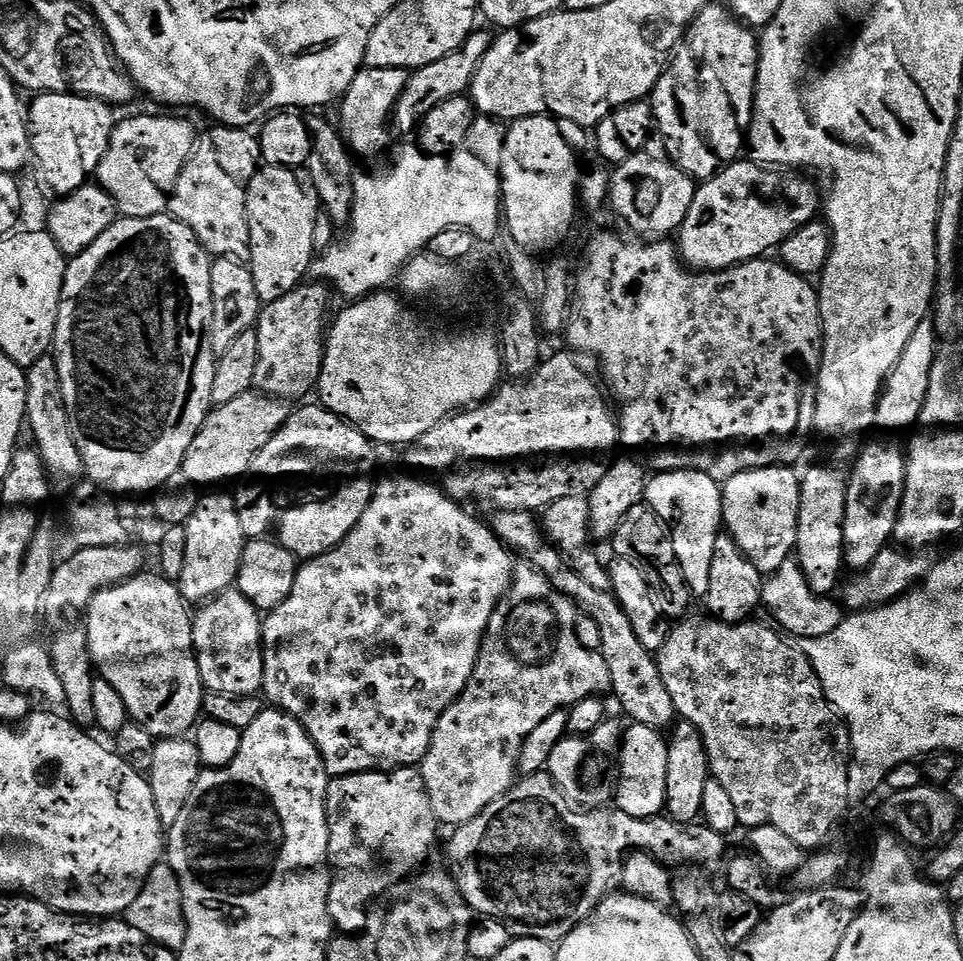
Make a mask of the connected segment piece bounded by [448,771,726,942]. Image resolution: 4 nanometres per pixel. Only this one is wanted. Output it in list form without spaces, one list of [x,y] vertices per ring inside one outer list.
[[[547,771],[535,772],[533,776],[523,777],[519,782],[513,784],[510,791],[502,798],[490,802],[490,806],[486,806],[486,810],[482,810],[482,814],[478,814],[478,818],[459,825],[453,832],[456,833],[453,834],[452,841],[448,844],[448,860],[452,863],[450,871],[456,880],[456,885],[460,887],[461,894],[466,898],[468,905],[472,907],[473,913],[480,918],[502,922],[511,930],[513,937],[525,936],[526,938],[538,938],[549,942],[565,940],[579,924],[584,923],[596,911],[596,907],[602,903],[604,897],[613,895],[623,885],[624,857],[633,850],[650,852],[655,856],[658,863],[667,864],[676,870],[685,866],[709,866],[708,864],[716,864],[720,859],[722,859],[721,861],[725,859],[725,837],[718,835],[714,830],[710,830],[707,824],[703,822],[680,824],[667,814],[651,816],[650,818],[634,818],[615,806],[581,810],[560,793],[560,789],[557,788]]]

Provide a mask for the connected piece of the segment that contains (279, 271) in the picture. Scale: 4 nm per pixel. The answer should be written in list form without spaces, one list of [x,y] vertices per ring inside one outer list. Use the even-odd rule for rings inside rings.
[[[261,166],[256,169],[254,178],[248,184],[246,210],[250,226],[250,250],[246,263],[252,269],[254,290],[258,290],[260,303],[265,305],[300,287],[305,283],[307,276],[304,275],[313,267],[314,257],[317,255],[314,246],[314,222],[318,222],[322,214],[318,190],[314,190],[314,182],[304,168]]]

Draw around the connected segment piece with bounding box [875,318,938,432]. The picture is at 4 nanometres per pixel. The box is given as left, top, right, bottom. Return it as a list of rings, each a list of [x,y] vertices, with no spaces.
[[[925,318],[914,326],[914,334],[906,341],[906,350],[902,350],[898,362],[884,380],[884,388],[878,398],[875,427],[885,428],[888,432],[900,432],[903,428],[915,429],[920,422],[922,406],[926,402],[926,390],[930,390],[930,370],[936,361],[938,351],[938,333],[935,323]]]

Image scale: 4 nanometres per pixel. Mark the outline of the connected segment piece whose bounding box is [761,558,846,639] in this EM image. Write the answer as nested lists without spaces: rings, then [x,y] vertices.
[[[790,558],[765,579],[761,605],[764,610],[768,610],[774,620],[772,622],[781,631],[787,635],[792,634],[791,637],[795,639],[800,639],[825,637],[841,625],[846,614],[843,607],[834,601],[835,599],[817,597],[813,594],[799,564],[795,559]]]

